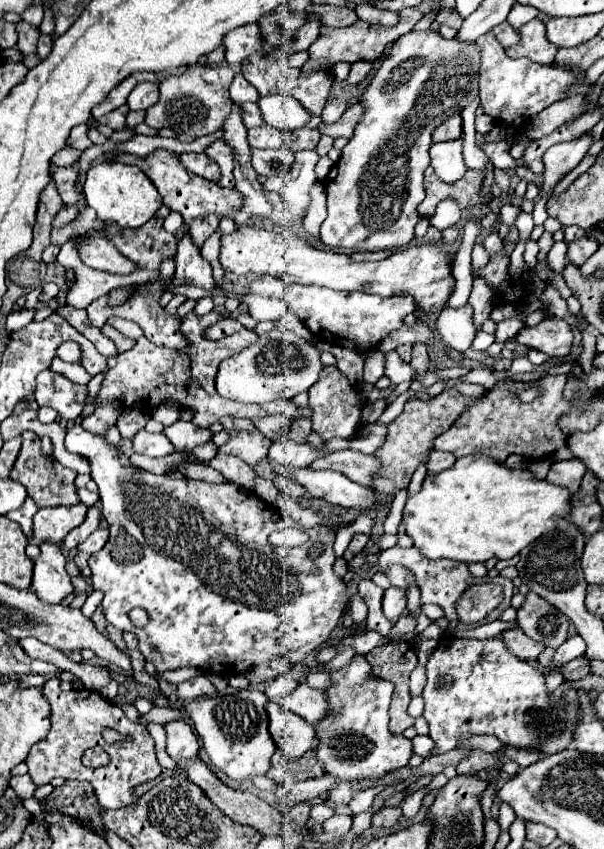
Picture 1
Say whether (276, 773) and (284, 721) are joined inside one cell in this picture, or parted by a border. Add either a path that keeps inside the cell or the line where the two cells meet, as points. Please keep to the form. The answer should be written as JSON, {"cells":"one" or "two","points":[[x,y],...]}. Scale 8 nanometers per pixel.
{"cells":"two","points":[[278,750],[287,759],[295,760],[296,758],[301,758],[308,750],[316,748]]}

